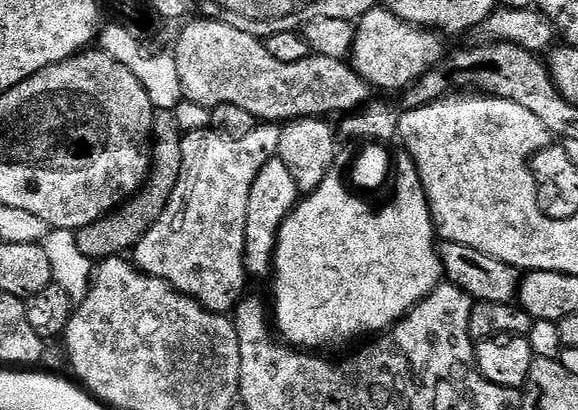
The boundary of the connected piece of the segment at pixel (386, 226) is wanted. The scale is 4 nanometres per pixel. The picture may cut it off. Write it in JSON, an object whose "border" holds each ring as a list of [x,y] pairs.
{"border":[[[407,154],[400,162],[400,198],[396,198],[396,206],[388,206],[380,214],[352,202],[340,190],[338,174],[328,174],[320,187],[301,197],[288,214],[276,238],[270,270],[272,298],[276,301],[274,326],[287,345],[320,352],[323,346],[340,346],[363,334],[379,336],[391,330],[442,282],[438,235],[414,160]]]}

